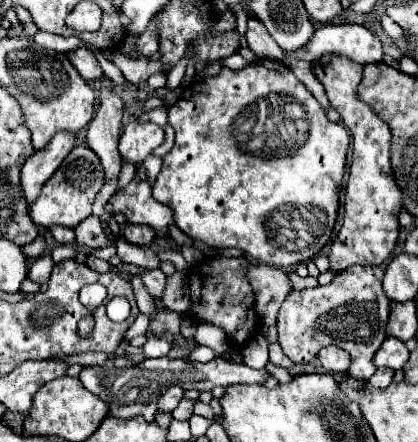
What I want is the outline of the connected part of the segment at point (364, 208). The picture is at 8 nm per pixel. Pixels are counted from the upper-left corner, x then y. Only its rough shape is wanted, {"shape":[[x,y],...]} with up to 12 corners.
{"shape":[[322,56],[316,78],[352,132],[330,270],[380,266],[398,242],[390,128],[356,98],[362,66]]}

